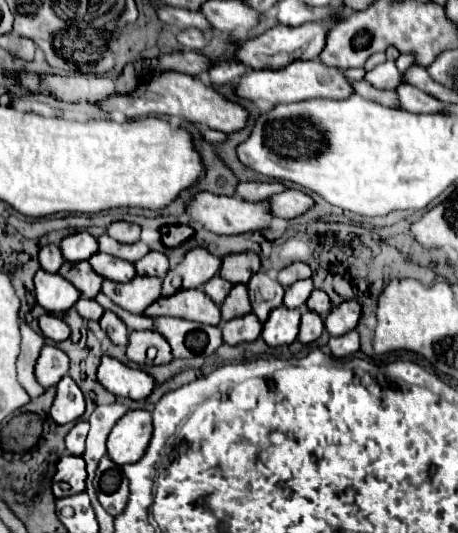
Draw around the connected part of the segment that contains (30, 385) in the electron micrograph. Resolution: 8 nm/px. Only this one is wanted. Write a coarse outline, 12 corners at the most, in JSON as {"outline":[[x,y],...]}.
{"outline":[[22,325],[18,381],[30,397],[46,389],[36,381],[34,365],[44,337]]}

